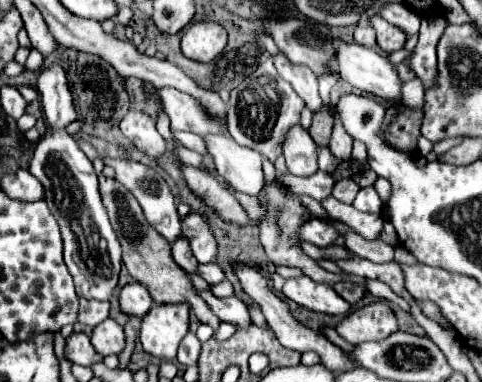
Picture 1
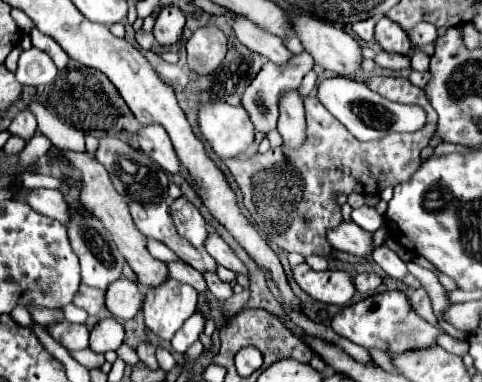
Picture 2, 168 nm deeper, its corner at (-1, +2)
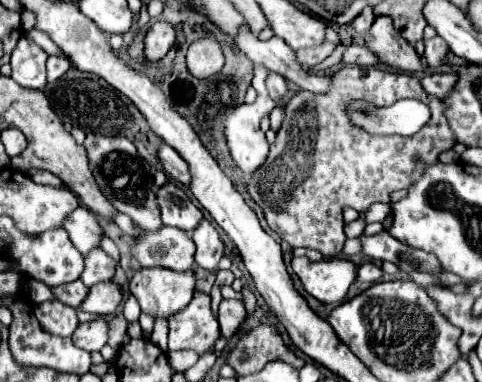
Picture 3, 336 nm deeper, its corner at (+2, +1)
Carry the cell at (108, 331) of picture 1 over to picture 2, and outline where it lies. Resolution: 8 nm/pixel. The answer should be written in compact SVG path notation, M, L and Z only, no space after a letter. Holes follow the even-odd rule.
M107 318L107 320L99 320L95 324L95 328L91 330L89 336L89 348L93 352L109 352L109 350L117 350L123 342L123 326L115 320L115 318Z

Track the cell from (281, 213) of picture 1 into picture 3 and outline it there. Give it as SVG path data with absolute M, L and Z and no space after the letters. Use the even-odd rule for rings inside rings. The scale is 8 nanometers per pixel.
M344 67L344 69L340 69L338 73L334 73L332 79L334 79L332 95L312 95L310 91L298 91L298 93L290 99L290 103L288 103L288 107L286 107L286 115L284 115L282 127L280 127L280 131L276 133L274 145L270 147L268 159L264 161L264 165L262 165L258 171L252 173L252 177L250 177L250 181L248 181L248 187L246 187L248 195L262 207L264 217L266 217L266 223L268 223L268 227L270 227L274 233L278 233L278 235L280 235L288 245L292 245L292 247L316 249L316 251L320 251L324 257L336 257L336 255L342 253L342 247L344 247L344 241L346 241L342 209L344 209L346 205L348 205L348 207L354 207L354 209L359 209L360 213L360 209L368 209L372 203L390 203L390 193L392 193L392 191L408 189L408 187L420 177L420 171L422 171L424 163L434 163L434 161L438 161L438 155L440 155L442 151L446 151L446 149L452 149L452 145L456 143L456 141L452 139L452 131L450 131L450 127L448 127L448 121L444 119L444 105L442 105L442 101L436 99L436 97L432 97L432 95L428 95L428 93L420 87L420 81L418 81L416 77L406 75L406 73L384 71L384 69L378 69L378 67ZM406 97L410 97L410 99L420 99L420 101L426 103L426 105L430 107L430 111L432 111L432 117L430 117L430 121L426 123L426 127L422 127L422 129L420 129L416 135L412 135L412 137L398 137L398 135L388 135L388 137L384 137L384 135L368 135L368 133L364 133L364 131L352 127L350 119L344 115L344 105L346 105L348 101L352 101L352 99L368 99L368 101L374 103L374 105L392 105L394 101L406 99ZM416 157L420 157L422 163L416 163L416 161L414 161Z

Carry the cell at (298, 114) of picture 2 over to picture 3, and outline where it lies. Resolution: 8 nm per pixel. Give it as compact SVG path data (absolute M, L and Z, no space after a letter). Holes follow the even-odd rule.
M270 73L268 79L266 79L266 87L268 87L268 93L270 97L274 99L276 107L282 107L282 111L286 109L286 101L284 101L284 95L290 91L286 79L282 75L276 75L276 73Z

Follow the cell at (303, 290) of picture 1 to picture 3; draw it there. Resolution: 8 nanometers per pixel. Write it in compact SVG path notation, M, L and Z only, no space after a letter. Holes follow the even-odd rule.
M294 257L292 269L312 297L332 305L338 305L346 299L348 287L356 279L354 263L340 257L322 259L318 263L306 257Z

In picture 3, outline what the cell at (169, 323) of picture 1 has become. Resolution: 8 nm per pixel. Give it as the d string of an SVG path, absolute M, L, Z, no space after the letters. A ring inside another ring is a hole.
M164 267L140 269L130 279L130 291L138 299L142 313L170 319L184 311L194 297L194 273L176 273Z

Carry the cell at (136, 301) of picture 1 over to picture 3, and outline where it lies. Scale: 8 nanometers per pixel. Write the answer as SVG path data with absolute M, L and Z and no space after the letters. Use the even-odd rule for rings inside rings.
M104 281L104 283L96 283L90 289L88 299L84 299L80 309L106 317L106 315L114 315L116 313L116 309L122 303L122 299L124 297L122 297L120 285L116 285L114 281Z

